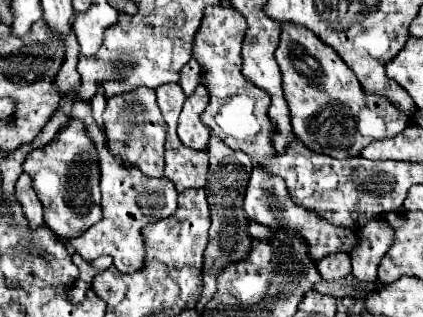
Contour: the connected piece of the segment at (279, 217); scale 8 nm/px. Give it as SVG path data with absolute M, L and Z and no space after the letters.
M255 165L253 173L251 173L251 179L249 179L249 185L247 185L247 193L245 193L245 213L257 221L257 223L263 223L267 227L275 227L275 225L285 225L289 229L297 229L301 231L301 235L305 235L305 241L309 243L309 253L313 255L313 259L323 259L325 255L329 253L337 253L337 251L345 251L349 253L353 243L357 243L357 237L353 231L349 231L347 227L333 227L331 223L325 223L323 219L317 219L313 213L305 211L303 207L295 205L291 199L289 199L289 193L287 193L287 187L285 187L285 181L283 179L277 179L269 173L263 171L261 165Z

